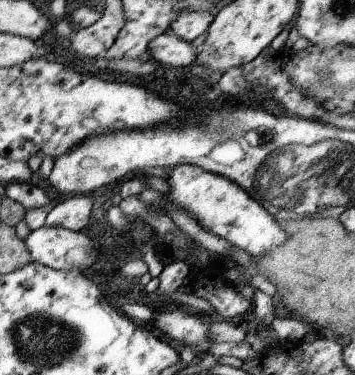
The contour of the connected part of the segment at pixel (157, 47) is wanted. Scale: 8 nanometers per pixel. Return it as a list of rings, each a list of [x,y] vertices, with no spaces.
[[[165,32],[163,36],[153,38],[147,44],[147,52],[151,56],[151,60],[159,62],[165,68],[179,68],[179,66],[189,66],[195,62],[195,50],[191,46],[191,42],[185,42],[183,38]]]

